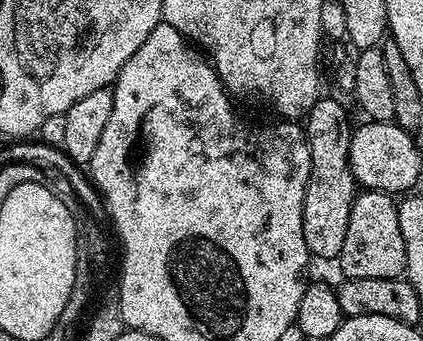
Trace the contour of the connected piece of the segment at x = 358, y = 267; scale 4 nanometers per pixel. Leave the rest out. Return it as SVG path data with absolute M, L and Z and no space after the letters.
M363 190L356 195L337 267L348 280L402 277L406 273L406 246L398 221L398 203L388 193Z

